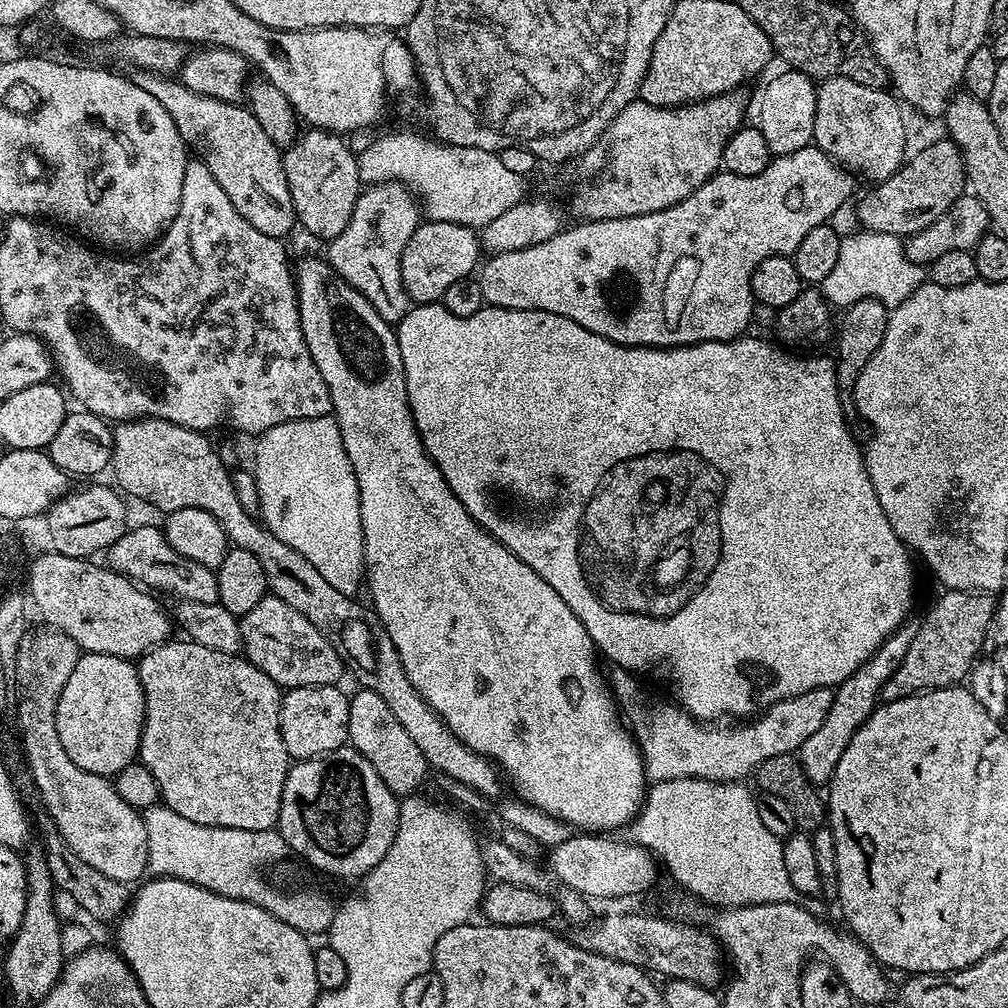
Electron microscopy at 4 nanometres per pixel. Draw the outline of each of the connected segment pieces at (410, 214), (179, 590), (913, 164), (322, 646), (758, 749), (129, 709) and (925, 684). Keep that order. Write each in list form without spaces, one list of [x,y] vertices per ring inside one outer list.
[[[395,182],[369,184],[361,191],[354,214],[350,214],[350,222],[342,234],[326,244],[326,259],[336,275],[354,286],[354,290],[378,310],[380,317],[393,326],[400,323],[410,307],[402,286],[402,250],[406,250],[410,234],[414,234],[421,222],[421,205],[404,185]]]
[[[140,524],[129,527],[128,531],[110,546],[106,553],[107,567],[120,575],[128,577],[137,585],[148,590],[157,588],[160,592],[169,592],[177,596],[177,601],[202,602],[203,604],[214,604],[218,601],[218,582],[216,573],[211,568],[201,566],[194,562],[194,558],[186,558],[178,554],[170,542],[166,542],[163,527],[152,524]]]
[[[950,138],[936,140],[921,152],[907,157],[900,169],[890,178],[879,181],[860,200],[856,208],[856,220],[865,232],[890,234],[907,238],[918,230],[926,230],[958,197],[966,192],[964,159],[955,142]]]
[[[266,595],[254,610],[239,617],[240,643],[243,655],[258,670],[262,670],[281,689],[302,686],[339,685],[340,675],[345,675],[346,665],[330,646],[328,639],[315,628],[294,606],[286,606],[274,595]]]
[[[613,667],[611,671],[612,695],[616,698],[628,731],[640,747],[645,777],[652,782],[674,778],[743,781],[751,777],[756,767],[766,762],[766,758],[799,753],[802,742],[806,742],[806,738],[810,738],[810,734],[815,734],[818,726],[822,726],[834,694],[833,689],[826,687],[806,690],[806,694],[771,704],[751,722],[736,722],[733,723],[736,724],[733,728],[720,728],[724,726],[693,720],[689,712],[671,699],[659,700],[658,697],[651,696],[639,684],[641,681],[625,668]]]
[[[86,652],[70,674],[56,711],[62,750],[82,770],[109,778],[137,759],[144,729],[144,691],[139,667],[110,654]]]
[[[948,590],[943,594],[945,596],[938,597],[936,605],[925,614],[924,621],[919,621],[914,634],[914,642],[910,642],[910,650],[906,650],[906,658],[902,658],[902,666],[898,666],[898,670],[894,670],[894,674],[886,682],[886,686],[882,686],[881,701],[901,700],[907,696],[915,696],[917,692],[959,685],[981,655],[986,638],[986,626],[990,626],[990,618],[996,609],[997,597],[991,592]]]

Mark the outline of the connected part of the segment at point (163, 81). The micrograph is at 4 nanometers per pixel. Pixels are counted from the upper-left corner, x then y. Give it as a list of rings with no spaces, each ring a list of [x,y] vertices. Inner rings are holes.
[[[141,68],[135,69],[131,73],[130,79],[142,86],[146,94],[154,94],[162,106],[174,118],[174,126],[178,126],[178,134],[184,139],[185,145],[199,158],[201,162],[214,174],[214,179],[218,181],[218,186],[226,190],[226,198],[234,202],[234,210],[254,226],[254,230],[262,230],[262,234],[277,238],[287,237],[287,232],[297,227],[296,211],[294,202],[290,198],[290,186],[286,182],[284,173],[284,158],[281,149],[276,147],[276,143],[262,130],[262,125],[258,123],[258,118],[243,103],[222,102],[218,98],[210,98],[206,94],[194,94],[186,85],[181,84],[179,79],[160,76],[157,72],[147,72]]]

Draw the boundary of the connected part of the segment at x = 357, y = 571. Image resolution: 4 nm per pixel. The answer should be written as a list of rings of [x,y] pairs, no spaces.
[[[331,415],[282,422],[259,437],[256,444],[256,481],[260,499],[260,515],[265,528],[282,538],[286,546],[298,550],[334,590],[355,597],[366,576],[364,566],[364,535],[360,513],[360,491],[338,422]]]

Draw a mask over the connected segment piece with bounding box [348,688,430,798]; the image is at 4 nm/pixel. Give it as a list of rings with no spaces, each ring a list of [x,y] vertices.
[[[360,688],[351,693],[348,701],[350,706],[350,722],[348,723],[348,744],[378,770],[378,778],[386,782],[386,786],[397,798],[408,798],[424,784],[424,779],[430,775],[430,769],[422,750],[406,734],[406,729],[399,724],[398,718],[394,718],[390,706],[378,698],[368,688]]]

